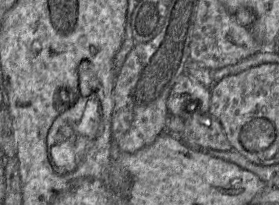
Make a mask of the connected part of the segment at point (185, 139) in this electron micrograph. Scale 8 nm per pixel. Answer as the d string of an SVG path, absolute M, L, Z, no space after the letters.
M195 104L187 106L192 108L191 115L184 119L184 130L180 140L189 148L203 148L217 151L230 151L232 146L227 139L220 121L213 115L200 113L195 110Z

